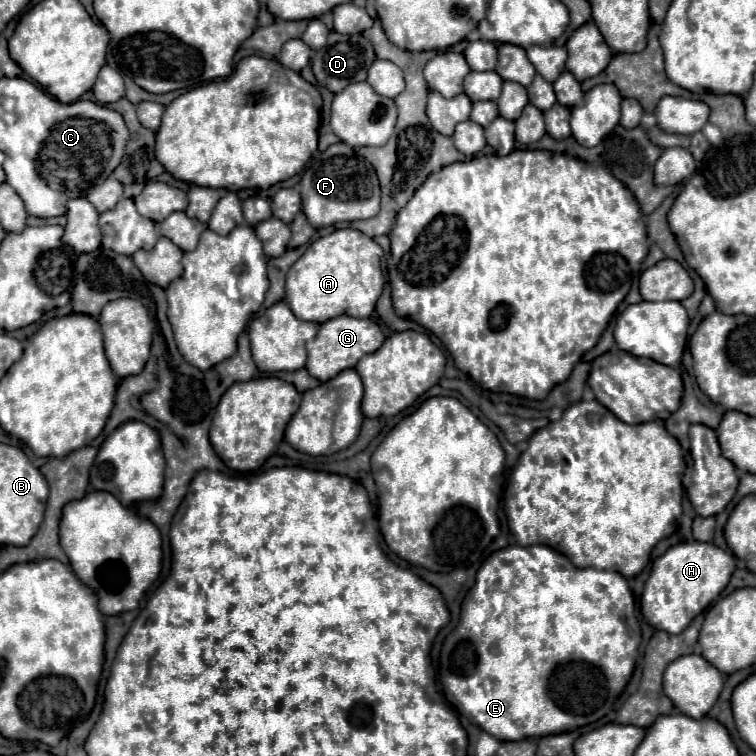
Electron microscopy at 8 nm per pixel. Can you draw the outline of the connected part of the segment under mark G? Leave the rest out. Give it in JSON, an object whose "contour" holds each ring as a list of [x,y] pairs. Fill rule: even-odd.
{"contour":[[[374,312],[368,318],[352,318],[352,316],[342,314],[338,318],[332,318],[332,320],[320,324],[316,338],[306,342],[306,350],[308,350],[306,370],[310,372],[310,376],[318,378],[320,382],[326,382],[326,380],[334,378],[338,372],[342,372],[346,368],[354,368],[364,354],[378,350],[384,342],[384,334],[377,321],[374,320],[373,314]]]}

